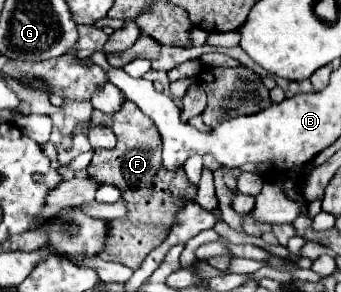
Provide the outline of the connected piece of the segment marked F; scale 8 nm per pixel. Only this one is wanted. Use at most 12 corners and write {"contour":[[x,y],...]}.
{"contour":[[124,100],[88,174],[122,190],[102,260],[140,268],[198,188],[162,166],[156,124]]}

